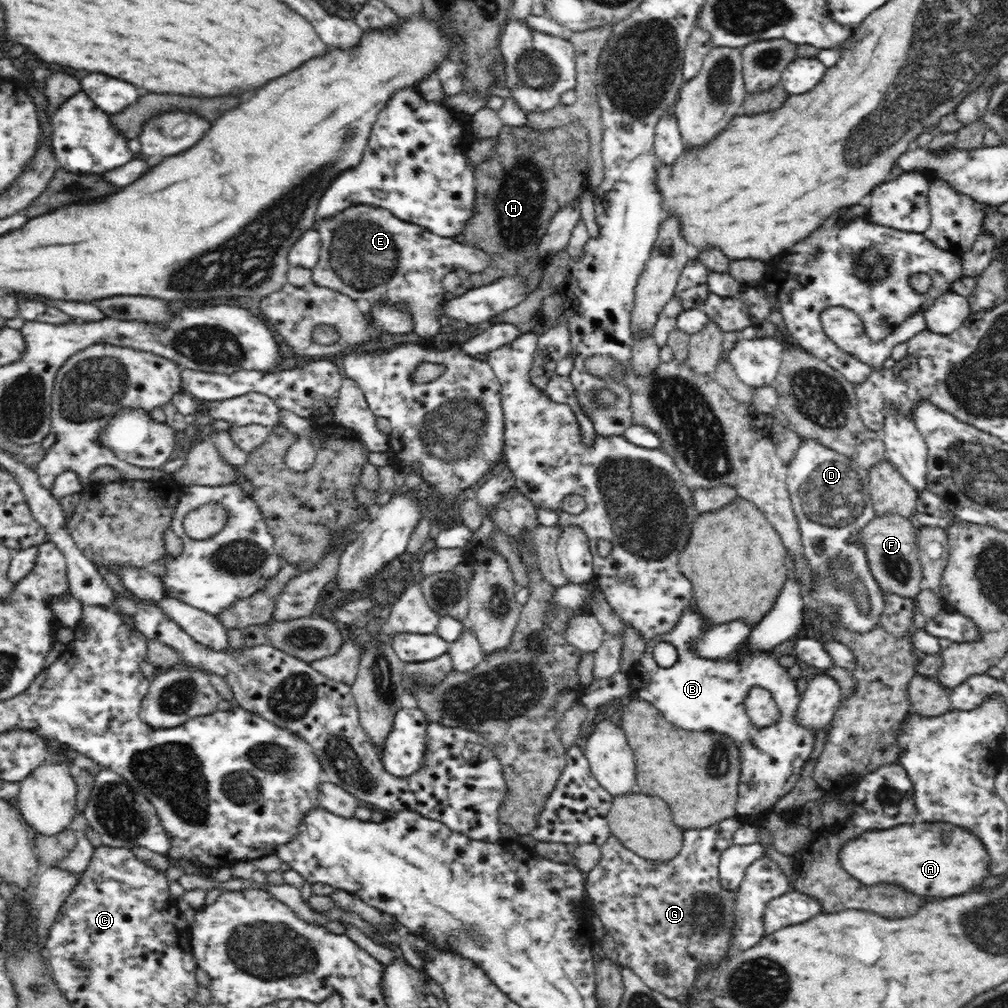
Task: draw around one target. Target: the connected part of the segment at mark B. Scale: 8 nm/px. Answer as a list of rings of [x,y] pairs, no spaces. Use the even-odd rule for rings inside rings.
[[[692,606],[686,609],[688,612],[681,612],[680,618],[672,630],[666,632],[666,636],[657,635],[656,638],[646,642],[641,659],[631,667],[626,675],[634,694],[642,701],[653,705],[658,712],[662,712],[666,716],[666,721],[674,724],[674,727],[681,730],[712,730],[712,732],[728,736],[736,746],[740,746],[740,762],[744,766],[740,772],[736,810],[740,819],[750,823],[758,816],[762,816],[764,811],[768,811],[780,798],[790,794],[790,790],[794,790],[802,774],[803,766],[814,751],[817,733],[798,725],[797,710],[801,704],[801,696],[796,689],[796,680],[788,674],[788,668],[776,663],[777,652],[754,651],[749,655],[729,656],[722,659],[700,656],[692,649],[692,644],[702,632],[710,628],[710,624],[700,614],[694,614]],[[660,642],[668,642],[677,650],[678,658],[674,665],[662,667],[654,661],[652,650]],[[756,685],[771,692],[780,711],[780,718],[774,724],[764,728],[754,724],[745,710],[746,693],[751,686]]]

